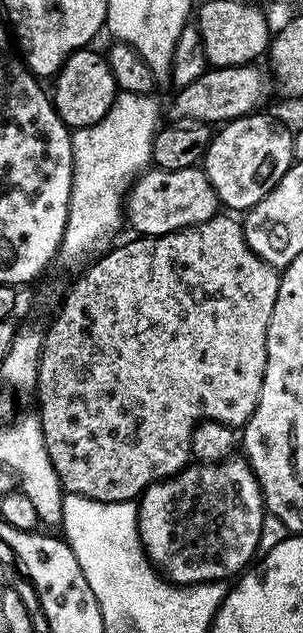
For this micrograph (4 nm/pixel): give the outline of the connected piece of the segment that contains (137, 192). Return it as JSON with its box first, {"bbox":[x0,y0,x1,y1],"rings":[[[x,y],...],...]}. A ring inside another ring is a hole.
{"bbox":[123,167,219,236],"rings":[[[200,167],[170,172],[146,170],[133,181],[123,212],[127,224],[134,228],[134,233],[162,236],[168,232],[178,232],[181,228],[189,228],[193,224],[207,222],[212,216],[218,215],[219,201],[207,174]]]}

